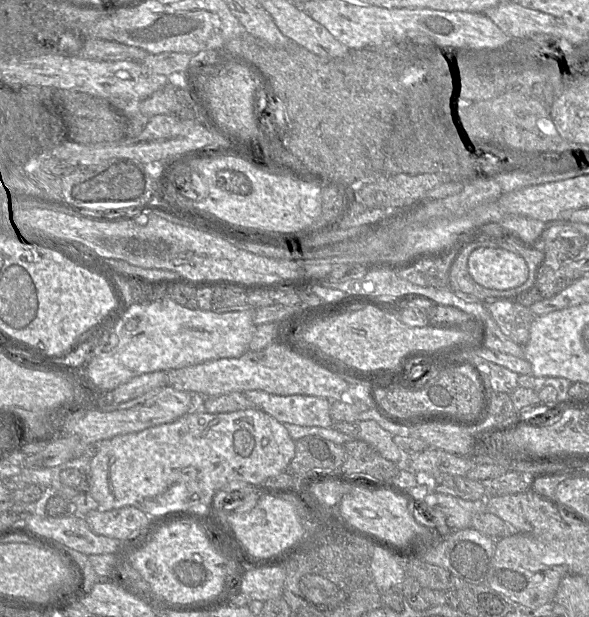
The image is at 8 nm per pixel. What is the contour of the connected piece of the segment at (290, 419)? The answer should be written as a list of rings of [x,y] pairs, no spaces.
[[[247,390],[245,395],[260,409],[283,424],[332,428],[331,402],[309,395],[276,395],[262,390]]]

